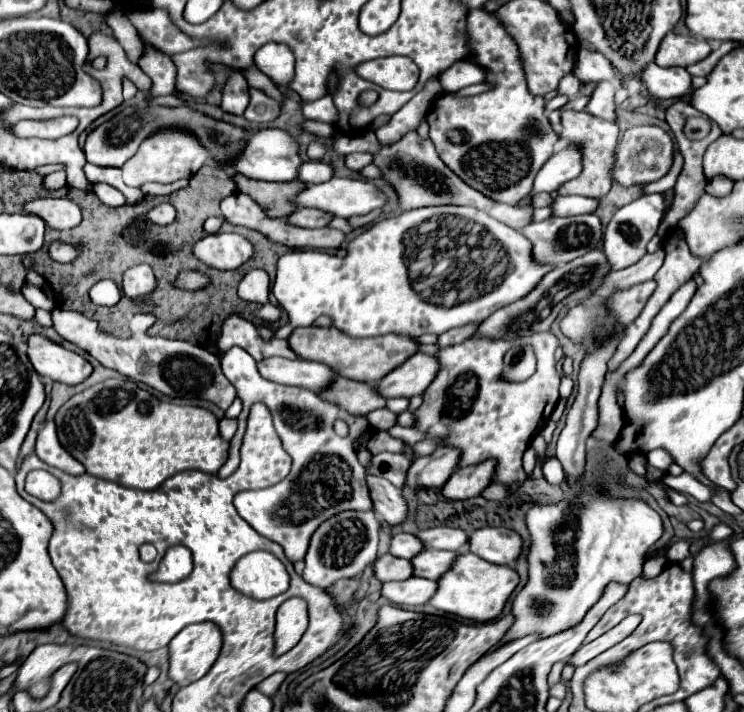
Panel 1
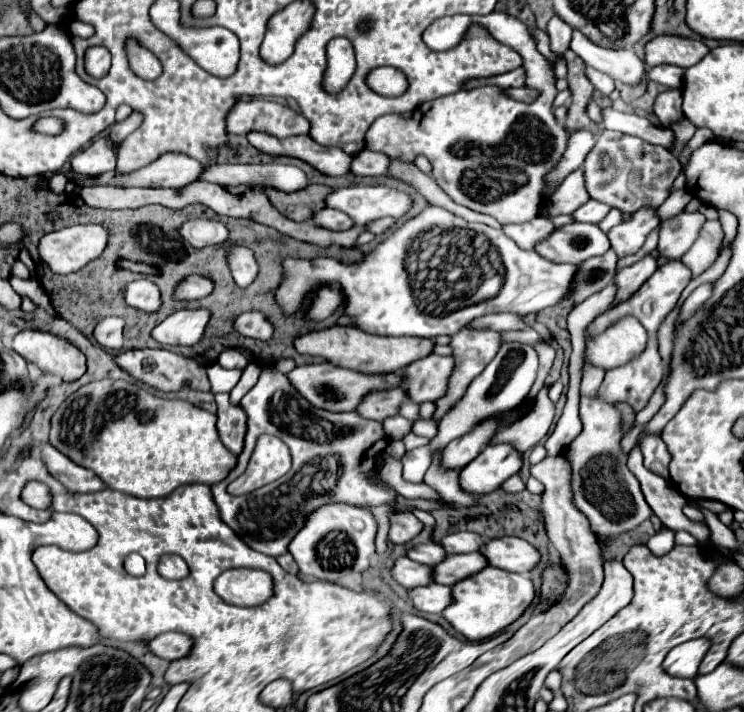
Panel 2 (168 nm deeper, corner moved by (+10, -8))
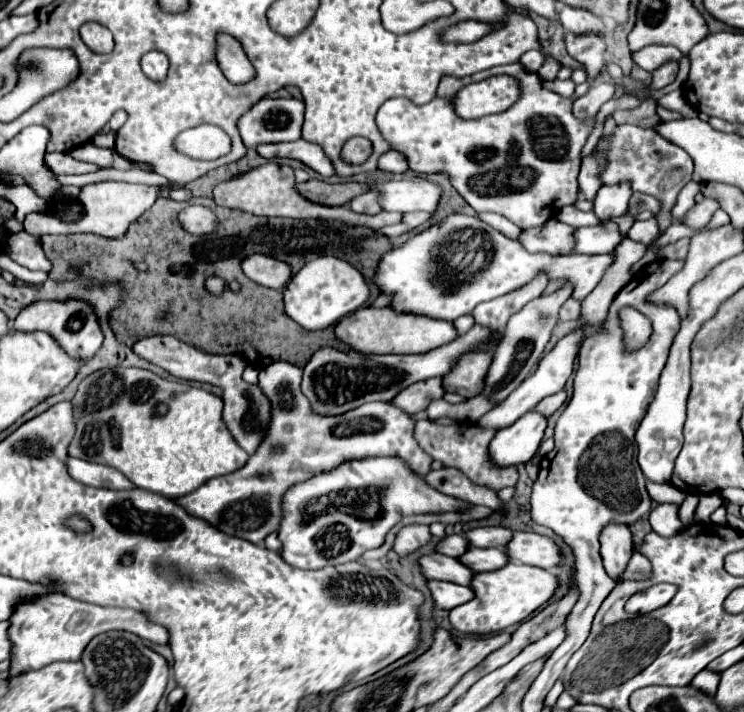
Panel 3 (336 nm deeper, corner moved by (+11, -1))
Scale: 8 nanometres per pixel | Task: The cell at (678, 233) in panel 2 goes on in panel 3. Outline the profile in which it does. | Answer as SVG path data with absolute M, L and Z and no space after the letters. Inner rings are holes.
M705 197L701 203L697 203L697 207L693 207L693 211L689 211L689 223L685 223L685 225L695 227L695 229L705 227L705 225L711 221L713 213L715 213L719 207L721 207L721 205L719 205L717 199Z

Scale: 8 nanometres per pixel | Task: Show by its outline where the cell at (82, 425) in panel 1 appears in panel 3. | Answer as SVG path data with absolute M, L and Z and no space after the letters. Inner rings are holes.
M117 367L113 371L121 377L125 389L109 407L101 407L97 403L99 395L93 395L87 389L87 381L81 383L77 395L73 397L77 433L75 433L73 443L69 445L71 457L93 461L93 463L103 463L113 469L119 469L137 487L147 489L151 493L159 493L167 499L177 499L181 495L187 495L195 491L197 487L201 487L205 481L219 477L219 475L233 473L247 463L249 453L237 445L237 441L233 439L231 431L227 429L221 417L221 411L223 411L221 397L203 389L189 387L187 383L167 381L145 369Z

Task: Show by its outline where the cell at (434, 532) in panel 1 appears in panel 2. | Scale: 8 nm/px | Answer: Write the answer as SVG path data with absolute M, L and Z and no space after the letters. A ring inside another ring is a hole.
M456 532L448 534L440 540L440 546L446 550L446 554L464 554L464 552L476 552L480 550L484 540L478 534L472 532Z

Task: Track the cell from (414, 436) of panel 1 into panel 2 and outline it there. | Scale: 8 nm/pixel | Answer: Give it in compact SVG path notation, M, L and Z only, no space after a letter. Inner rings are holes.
M542 388L538 392L532 410L520 420L520 424L516 422L510 428L498 432L490 445L510 444L520 454L526 452L528 448L532 450L534 440L540 440L544 434L548 434L552 418L554 418L554 404L548 398L548 388Z

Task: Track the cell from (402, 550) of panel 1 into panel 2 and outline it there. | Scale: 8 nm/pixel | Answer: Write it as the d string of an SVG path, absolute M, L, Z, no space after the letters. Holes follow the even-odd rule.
M418 544L410 550L406 550L406 558L420 562L420 564L426 564L426 566L438 564L444 556L446 556L446 552L442 552L440 544Z

